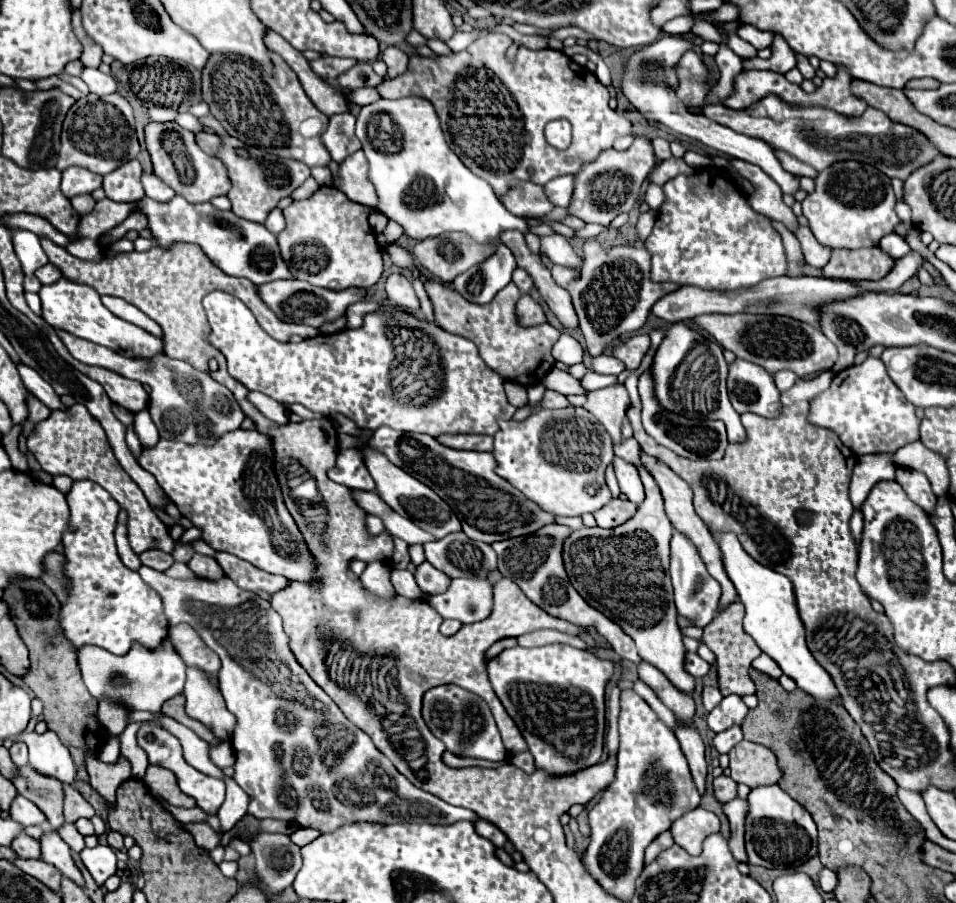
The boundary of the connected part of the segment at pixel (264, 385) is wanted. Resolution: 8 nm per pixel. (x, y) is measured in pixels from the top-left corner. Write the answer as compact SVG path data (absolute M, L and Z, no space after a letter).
M210 292L204 298L204 310L210 322L208 342L226 356L228 374L248 390L258 390L284 406L298 402L326 416L340 412L354 420L358 428L372 432L380 426L390 426L434 438L440 434L492 436L498 432L498 420L510 420L516 412L506 400L502 378L484 364L470 340L450 334L428 320L418 320L396 306L384 306L368 314L356 330L342 330L332 336L318 334L300 344L282 344L268 336L248 306L226 292Z

